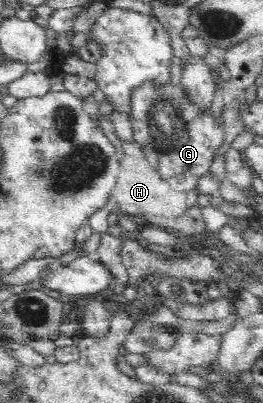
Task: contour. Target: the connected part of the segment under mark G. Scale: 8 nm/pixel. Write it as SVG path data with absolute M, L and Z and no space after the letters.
M144 84L132 94L132 129L134 142L144 145L142 152L164 180L176 192L194 190L198 180L208 174L215 151L223 143L223 128L220 117L214 119L211 111L201 112L187 100L180 84L166 84L156 88Z

